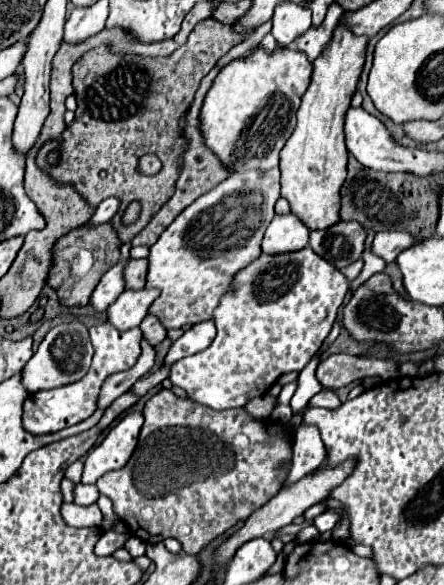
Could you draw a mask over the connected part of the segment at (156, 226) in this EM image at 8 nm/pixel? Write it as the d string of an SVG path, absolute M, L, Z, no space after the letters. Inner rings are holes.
M217 66L217 68L213 68L203 80L201 80L201 86L199 86L199 90L197 90L197 94L195 94L195 100L193 100L193 106L189 108L189 112L187 112L187 116L185 116L185 126L183 126L183 134L185 134L185 138L189 140L189 148L185 150L185 154L183 154L183 174L179 176L179 180L177 180L177 190L175 190L175 194L171 196L171 200L161 208L161 212L157 212L155 214L155 218L139 232L133 239L133 246L146 245L152 246L155 244L155 240L159 238L159 234L191 204L191 202L195 202L201 194L205 194L205 192L209 192L211 188L215 188L219 182L223 182L223 180L227 180L229 176L231 176L231 172L221 164L221 160L203 144L203 136L201 136L201 132L199 132L199 112L201 112L201 106L203 106L203 100L205 100L205 94L207 94L207 90L211 88L211 82L213 82L213 78L217 76L217 72L219 72L221 68Z

